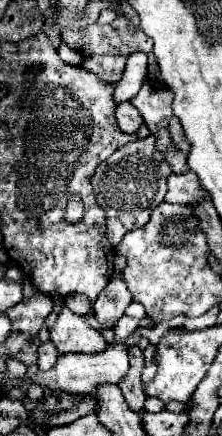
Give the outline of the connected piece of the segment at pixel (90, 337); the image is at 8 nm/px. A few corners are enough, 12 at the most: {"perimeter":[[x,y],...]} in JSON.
{"perimeter":[[61,308],[49,330],[59,354],[95,354],[105,338],[87,316]]}

